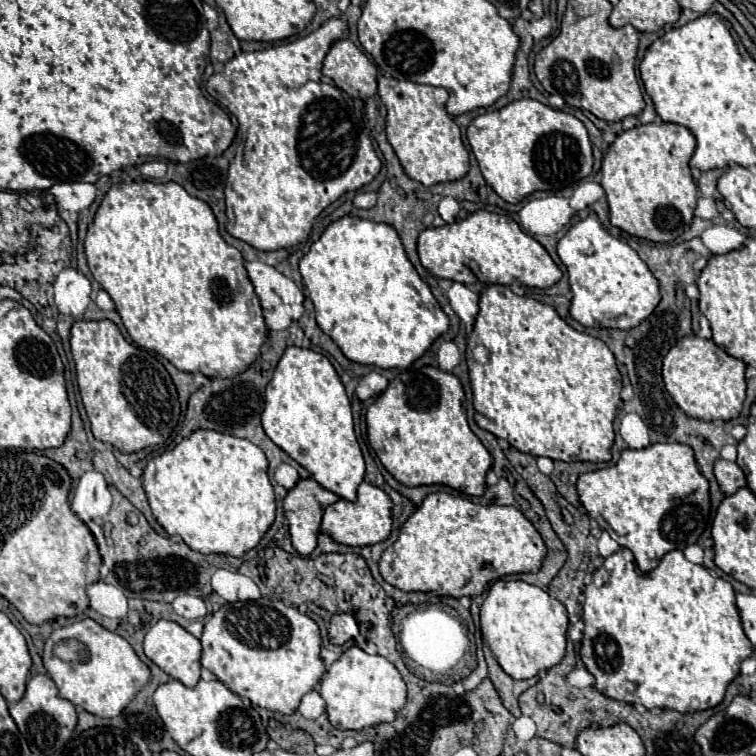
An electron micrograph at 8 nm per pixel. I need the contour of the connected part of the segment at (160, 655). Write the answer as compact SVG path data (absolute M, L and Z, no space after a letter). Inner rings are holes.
M158 621L150 627L144 639L144 653L146 657L156 663L164 673L178 679L186 687L194 687L200 681L200 651L202 645L196 637L192 637L184 627L174 621Z

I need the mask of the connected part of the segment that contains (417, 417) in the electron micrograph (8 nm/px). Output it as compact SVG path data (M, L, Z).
M436 367L406 369L366 411L366 433L388 473L402 485L446 485L464 495L480 497L492 457L470 431L462 407L460 379Z

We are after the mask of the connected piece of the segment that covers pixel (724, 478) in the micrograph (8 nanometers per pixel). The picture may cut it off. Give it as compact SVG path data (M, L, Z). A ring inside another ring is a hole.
M718 459L716 465L714 465L714 475L716 475L716 481L720 485L720 491L724 495L732 495L736 489L740 487L746 487L746 475L742 473L742 469L732 463L732 461L724 461L724 459Z

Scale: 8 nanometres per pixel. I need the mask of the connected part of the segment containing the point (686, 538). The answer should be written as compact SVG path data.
M654 443L638 451L624 449L616 465L580 475L576 489L588 515L602 529L612 533L612 537L616 537L622 547L634 553L640 571L652 571L662 559L662 555L666 555L668 551L684 549L686 545L696 543L696 539L706 527L706 517L710 513L708 481L698 471L694 451L682 443Z

